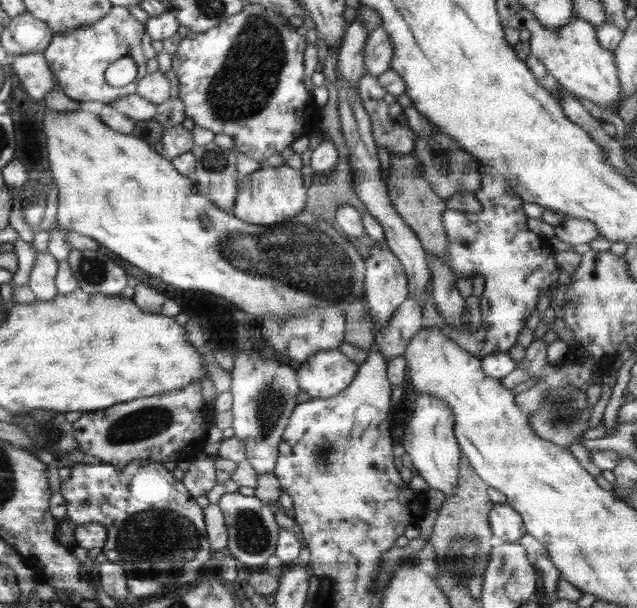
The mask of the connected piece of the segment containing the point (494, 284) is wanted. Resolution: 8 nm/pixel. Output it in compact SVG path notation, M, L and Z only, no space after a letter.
M482 174L482 188L474 191L474 196L482 207L479 212L458 212L446 207L441 219L448 234L448 263L454 274L459 278L480 276L484 280L480 328L475 333L451 328L447 330L448 338L482 360L493 353L509 352L516 345L518 333L536 310L539 296L548 294L560 270L554 260L555 244L527 228L522 198L514 194L506 180Z

